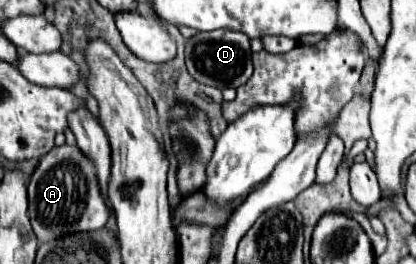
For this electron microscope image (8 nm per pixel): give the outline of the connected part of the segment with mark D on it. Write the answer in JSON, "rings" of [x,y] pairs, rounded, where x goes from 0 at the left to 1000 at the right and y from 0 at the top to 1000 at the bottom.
{"rings":[[[514,114],[514,121],[476,121],[457,152],[447,152],[447,250],[462,295],[471,295],[486,318],[514,326],[514,333],[572,333],[596,311],[606,288],[606,189],[601,152],[587,129],[563,129],[543,114]]]}

